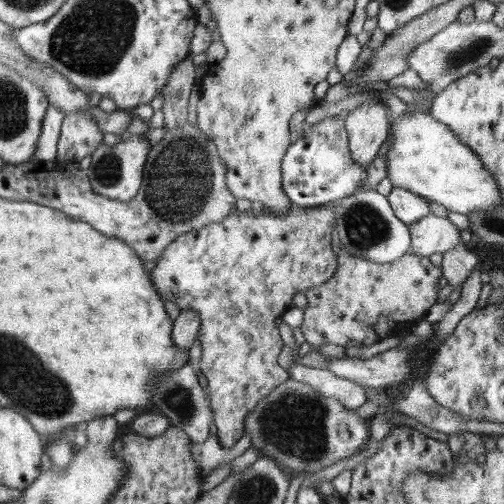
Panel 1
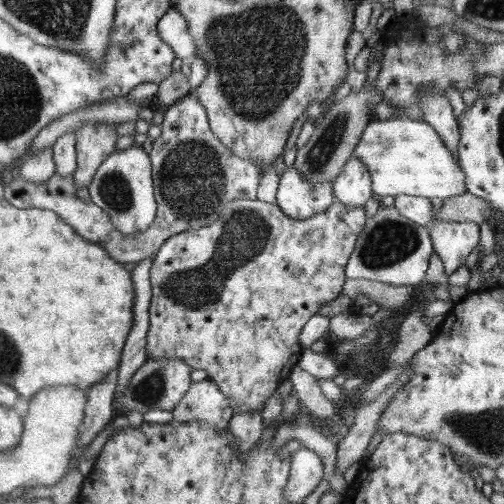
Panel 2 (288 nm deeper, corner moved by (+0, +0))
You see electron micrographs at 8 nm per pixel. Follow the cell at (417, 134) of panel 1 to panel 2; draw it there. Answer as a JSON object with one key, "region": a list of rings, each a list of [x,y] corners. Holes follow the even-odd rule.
{"region":[[[373,118],[361,132],[357,146],[353,148],[353,158],[369,170],[371,192],[385,198],[413,196],[413,198],[439,198],[447,200],[451,196],[463,196],[465,176],[459,170],[459,162],[451,158],[451,152],[443,146],[439,134],[427,122],[413,122],[407,118]]]}

